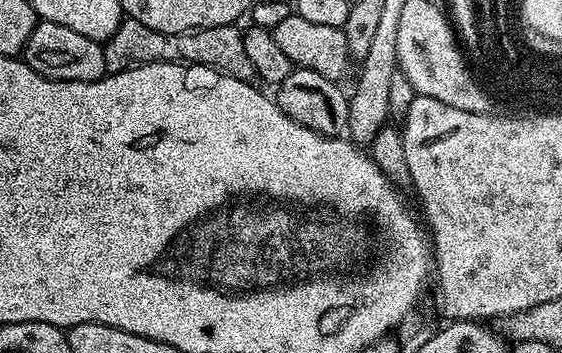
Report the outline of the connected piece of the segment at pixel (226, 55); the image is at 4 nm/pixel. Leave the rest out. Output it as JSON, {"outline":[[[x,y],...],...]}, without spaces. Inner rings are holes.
{"outline":[[[126,17],[116,29],[116,33],[112,33],[112,37],[106,40],[102,52],[106,70],[110,73],[126,71],[131,65],[143,63],[199,63],[201,67],[211,67],[245,83],[255,78],[252,61],[248,61],[248,53],[244,53],[242,31],[234,25],[188,31],[185,35],[169,35],[156,33],[156,29],[148,29],[148,25],[140,25],[140,21]]]}

